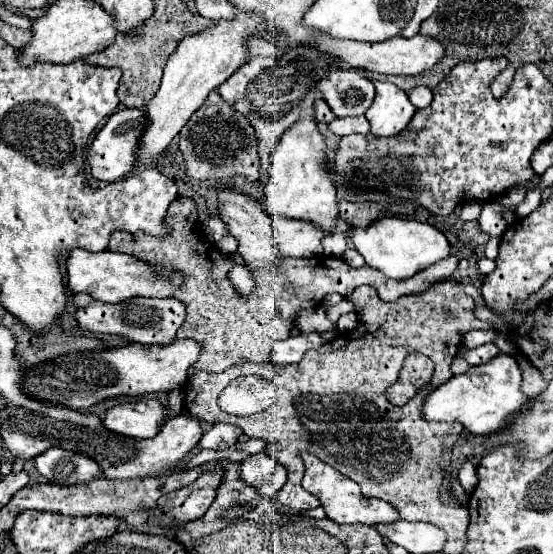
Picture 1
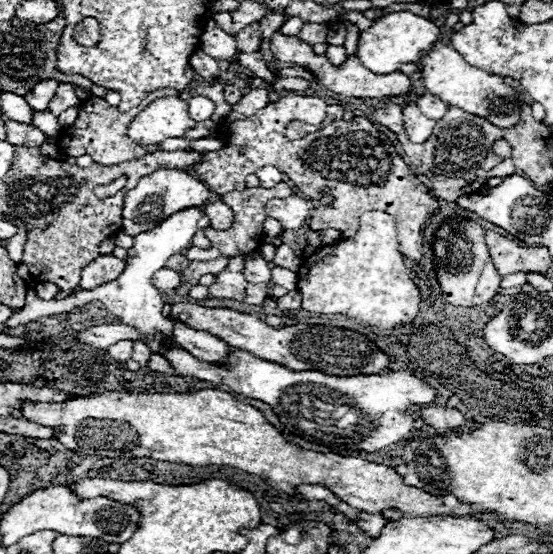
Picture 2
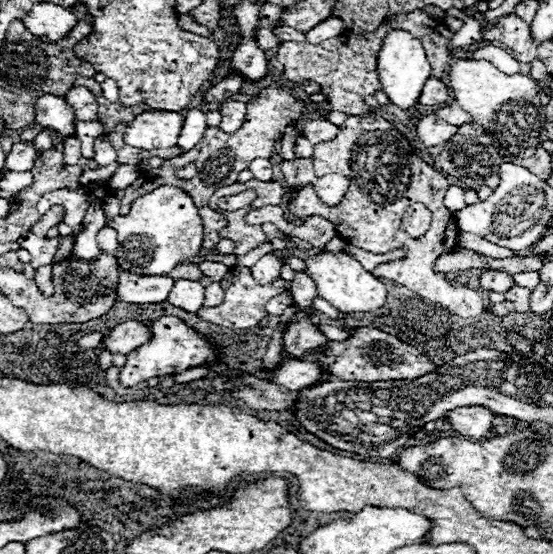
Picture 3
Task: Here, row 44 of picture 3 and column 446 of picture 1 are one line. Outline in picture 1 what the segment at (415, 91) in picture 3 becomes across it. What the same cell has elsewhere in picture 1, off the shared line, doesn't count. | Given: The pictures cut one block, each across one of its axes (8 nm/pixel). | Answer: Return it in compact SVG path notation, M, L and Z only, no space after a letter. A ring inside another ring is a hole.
M498 354L486 364L472 366L466 374L452 376L440 384L432 394L424 398L422 416L428 422L460 422L474 436L490 436L512 420L512 414L528 404L528 396L522 394L522 374L514 356Z

